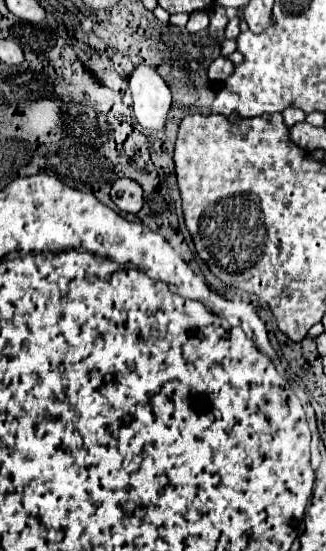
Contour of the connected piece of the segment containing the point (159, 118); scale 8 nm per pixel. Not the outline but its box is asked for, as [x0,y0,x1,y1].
[129,66,171,130]

